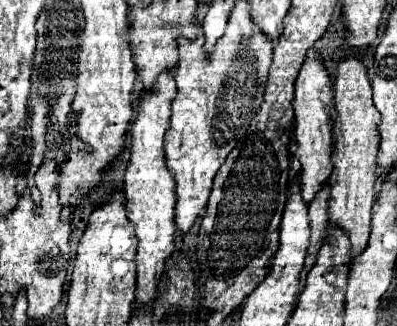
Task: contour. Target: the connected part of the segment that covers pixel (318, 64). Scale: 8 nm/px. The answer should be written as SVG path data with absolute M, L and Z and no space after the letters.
M311 49L311 53L307 55L307 61L303 63L299 77L295 81L293 109L295 109L295 137L297 137L295 157L299 159L301 195L303 195L303 201L309 205L319 193L319 189L323 189L333 169L331 165L331 131L333 131L333 115L335 115L333 87L323 67L323 61L315 49Z

